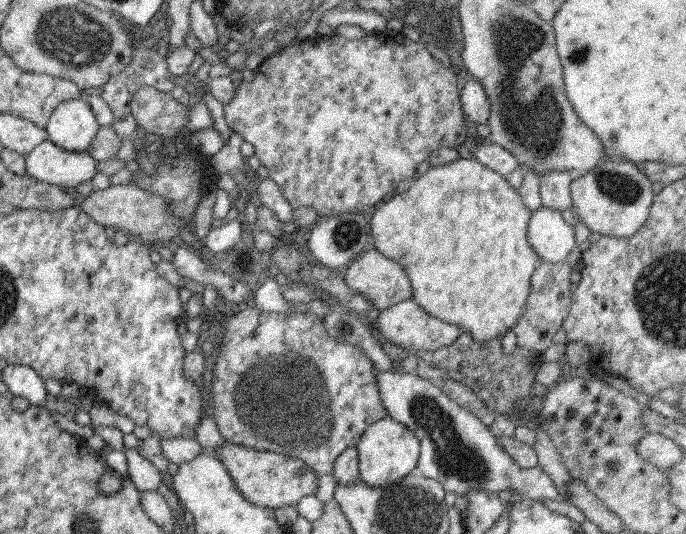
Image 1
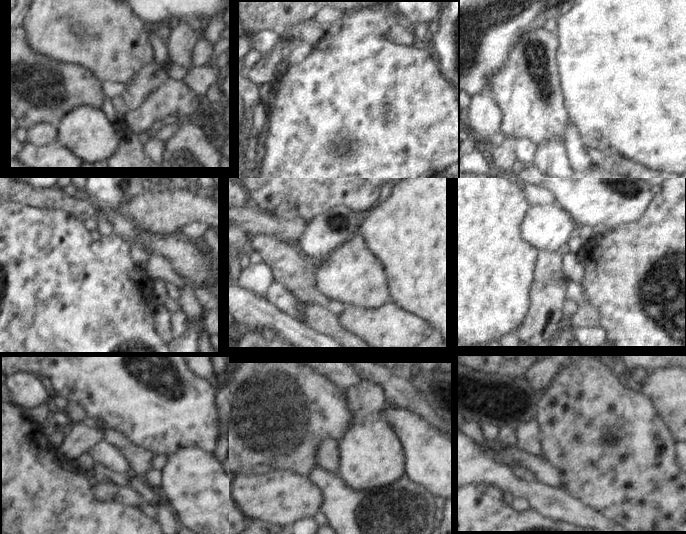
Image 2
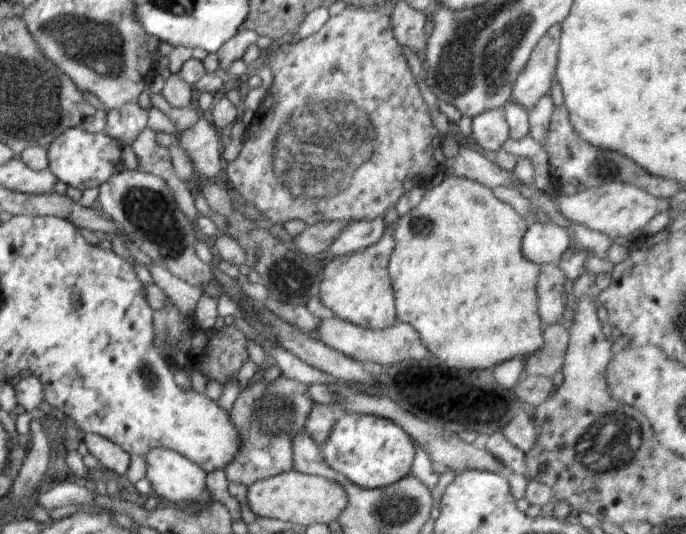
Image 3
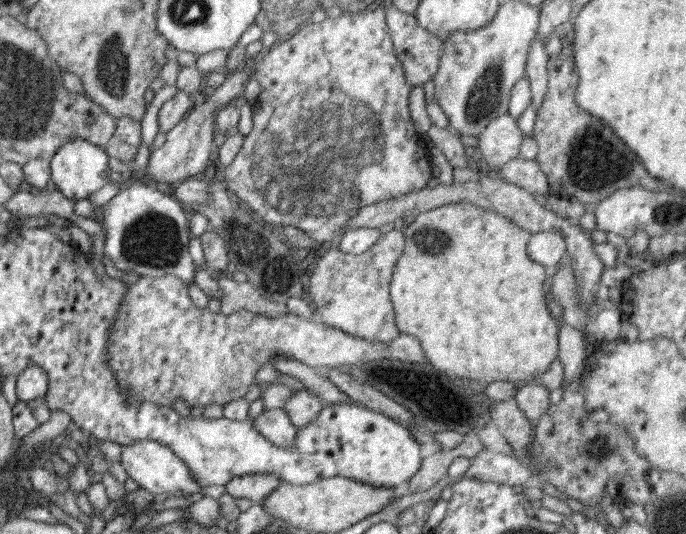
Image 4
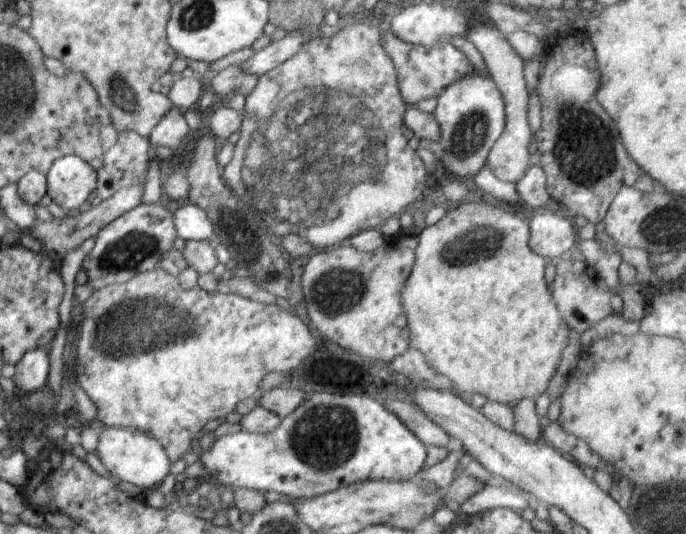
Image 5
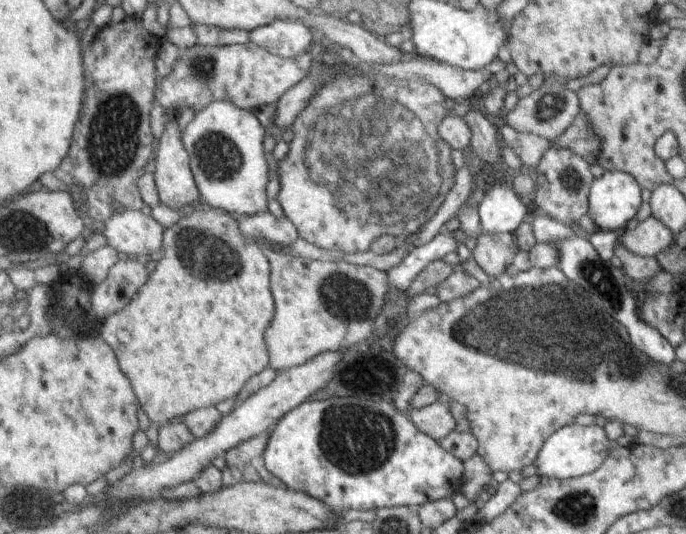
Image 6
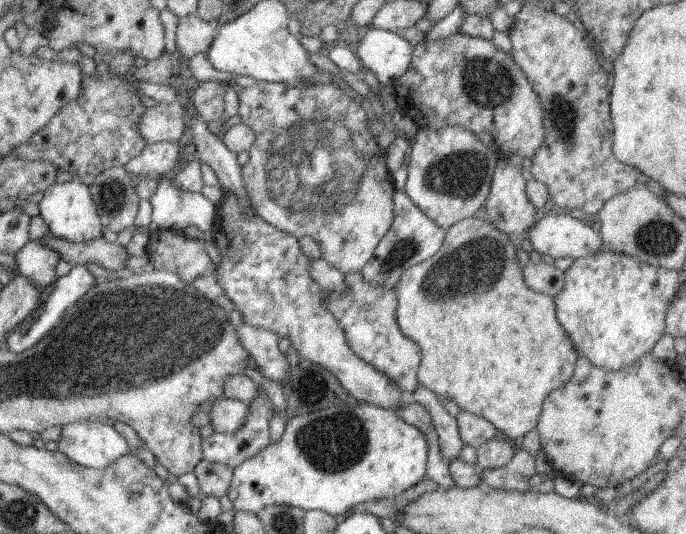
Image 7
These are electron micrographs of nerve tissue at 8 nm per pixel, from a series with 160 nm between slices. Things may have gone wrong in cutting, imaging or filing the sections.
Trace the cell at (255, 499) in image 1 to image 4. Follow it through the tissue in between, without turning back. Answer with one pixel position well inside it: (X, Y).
(329, 507)

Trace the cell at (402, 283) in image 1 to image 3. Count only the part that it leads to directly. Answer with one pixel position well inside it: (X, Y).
(356, 287)

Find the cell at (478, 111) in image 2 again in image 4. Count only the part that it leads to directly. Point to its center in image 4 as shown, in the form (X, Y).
(500, 144)

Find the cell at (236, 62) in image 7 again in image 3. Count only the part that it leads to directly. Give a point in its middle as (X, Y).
(206, 13)

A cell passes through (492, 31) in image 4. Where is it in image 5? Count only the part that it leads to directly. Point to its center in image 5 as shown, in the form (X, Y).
(471, 114)

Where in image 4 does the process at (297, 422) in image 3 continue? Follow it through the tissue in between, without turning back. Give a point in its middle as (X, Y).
(257, 488)

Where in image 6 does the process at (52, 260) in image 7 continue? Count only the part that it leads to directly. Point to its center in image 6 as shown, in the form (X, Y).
(649, 238)

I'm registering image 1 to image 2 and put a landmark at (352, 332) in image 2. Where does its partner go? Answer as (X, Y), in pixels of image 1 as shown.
(364, 341)

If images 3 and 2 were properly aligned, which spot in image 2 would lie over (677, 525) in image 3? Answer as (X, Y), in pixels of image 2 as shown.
(678, 521)

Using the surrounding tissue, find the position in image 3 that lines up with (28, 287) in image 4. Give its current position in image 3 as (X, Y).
(28, 287)

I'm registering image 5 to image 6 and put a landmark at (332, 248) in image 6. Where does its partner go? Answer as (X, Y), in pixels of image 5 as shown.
(353, 248)

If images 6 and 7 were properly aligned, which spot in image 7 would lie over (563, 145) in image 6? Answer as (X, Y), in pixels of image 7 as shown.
(122, 145)

